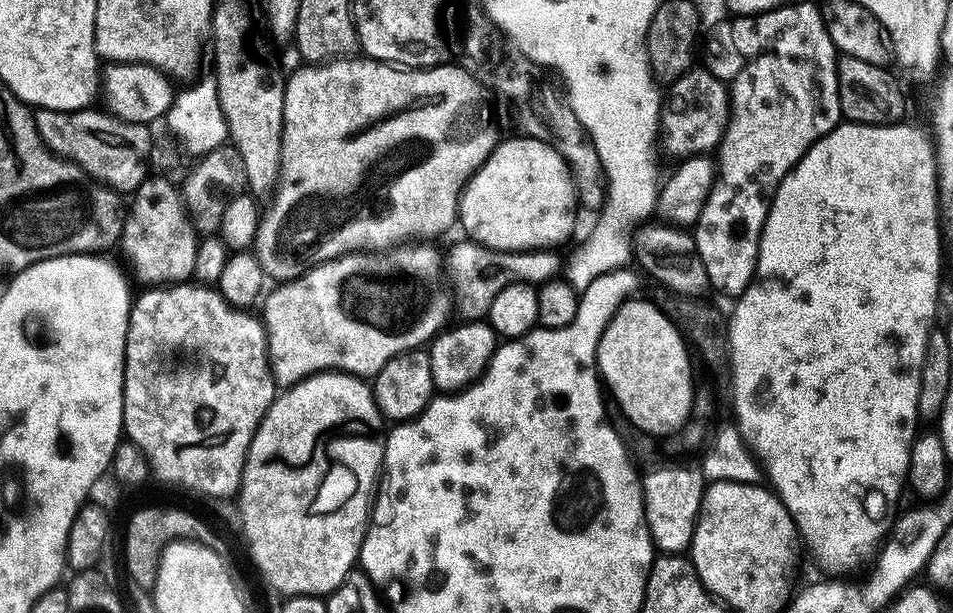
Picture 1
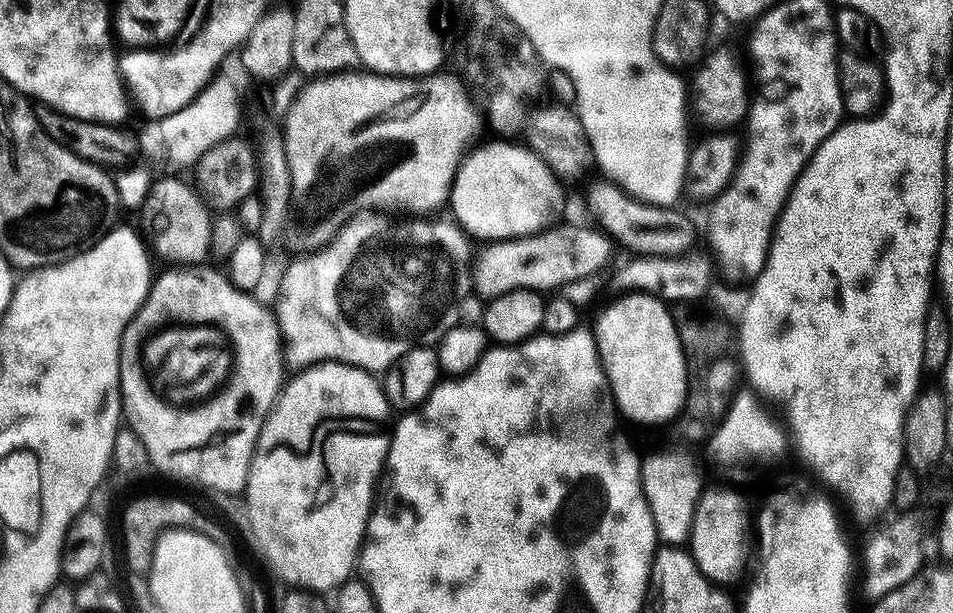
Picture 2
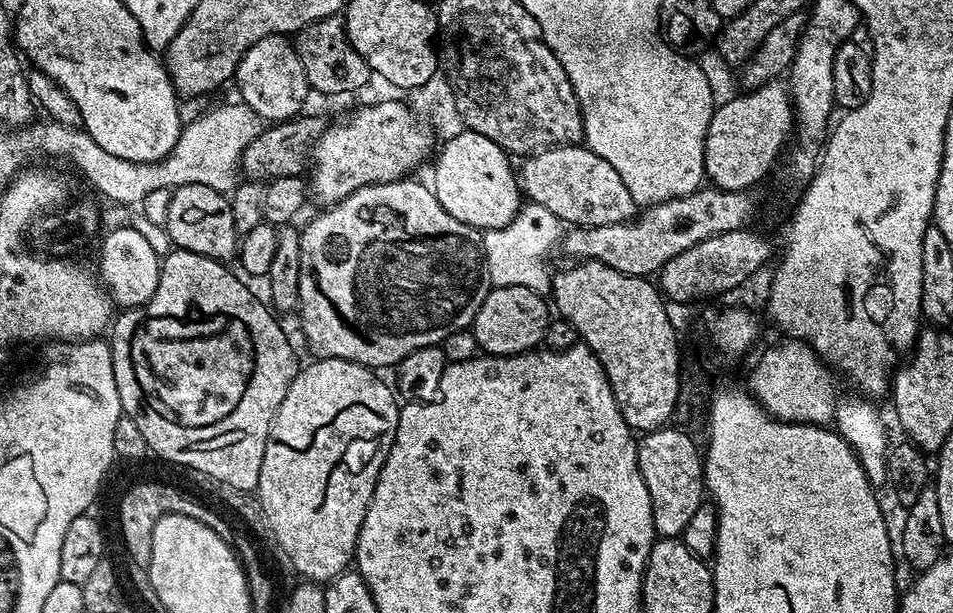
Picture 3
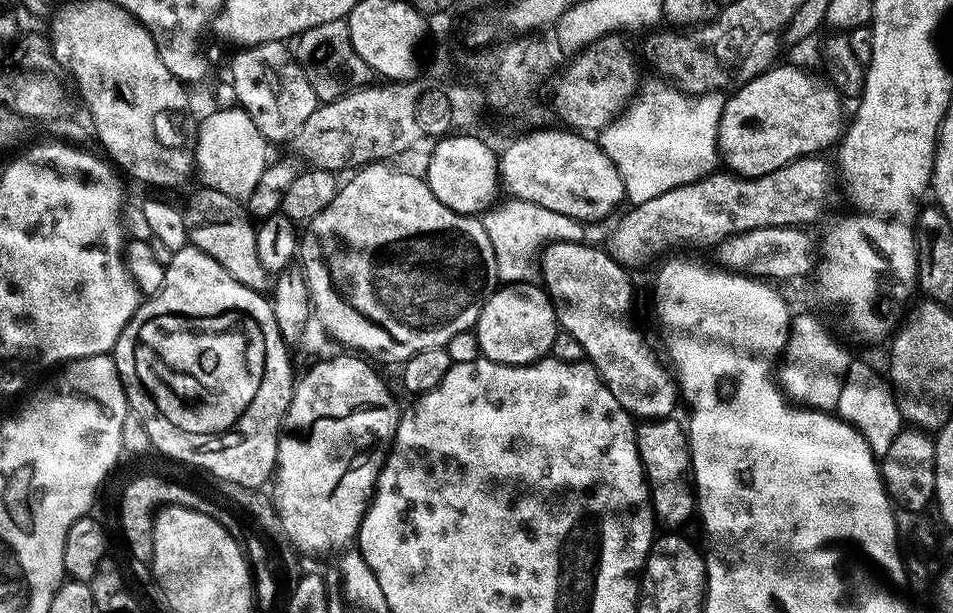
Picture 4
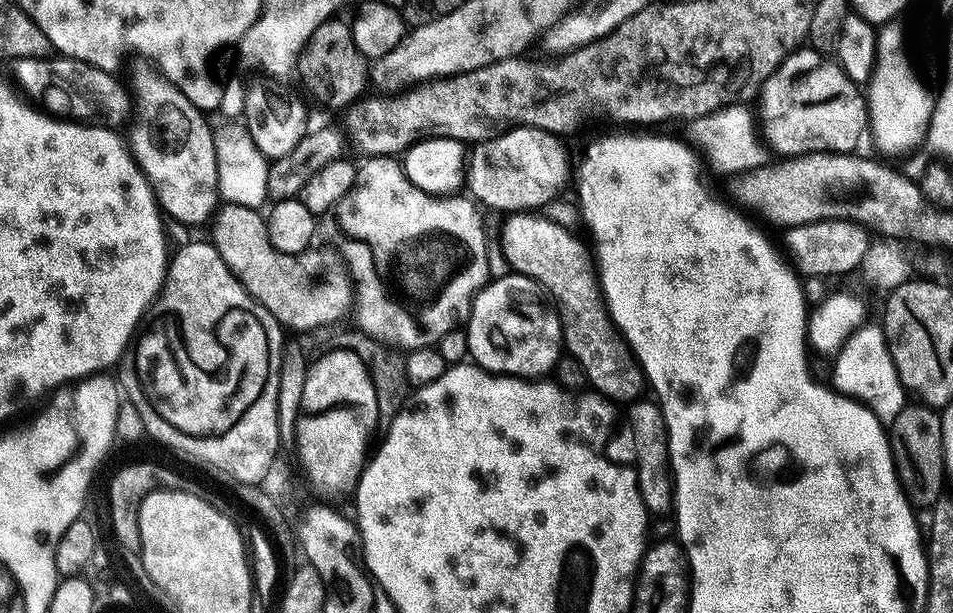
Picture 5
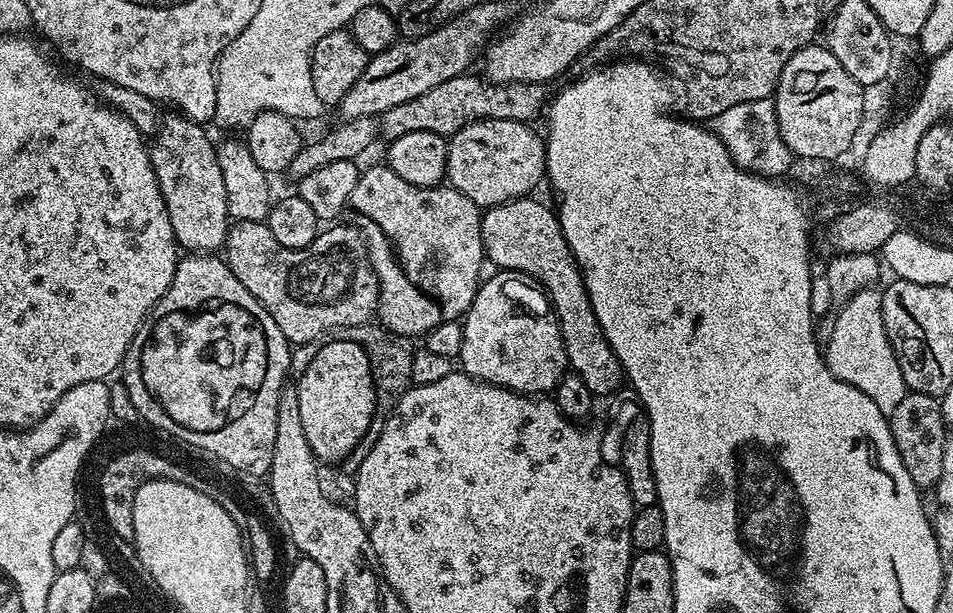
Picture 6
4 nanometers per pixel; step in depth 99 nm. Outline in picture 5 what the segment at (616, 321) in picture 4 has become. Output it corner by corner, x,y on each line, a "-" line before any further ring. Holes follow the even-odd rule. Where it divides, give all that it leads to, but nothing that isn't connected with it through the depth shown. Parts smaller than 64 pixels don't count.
531,211
517,212
509,215
507,220
508,225
501,232
498,242
502,247
504,258
508,260
513,273
532,277
554,301
554,308
559,315
560,327
564,333
563,347
567,355
573,356
582,366
587,383
600,395
608,397
613,402
619,400
635,402
641,399
646,392
644,372
608,314
608,307
604,304
604,293
600,290
596,261
590,248
587,248
578,237
572,236
576,234
569,229
556,225
542,214
533,214

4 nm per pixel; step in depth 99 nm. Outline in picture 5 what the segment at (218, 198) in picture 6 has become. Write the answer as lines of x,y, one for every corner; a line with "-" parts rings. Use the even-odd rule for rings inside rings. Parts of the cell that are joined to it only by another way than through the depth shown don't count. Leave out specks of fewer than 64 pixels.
147,67
133,74
130,85
130,100
134,107
130,112
132,129
126,132
126,140
131,154
136,159
136,165
144,171
144,177
156,196
157,205
169,217
172,215
180,224
207,225
218,207
220,195
213,125
208,125
209,117
196,108
194,102
190,102
190,98
178,90
178,86
171,84
155,67

